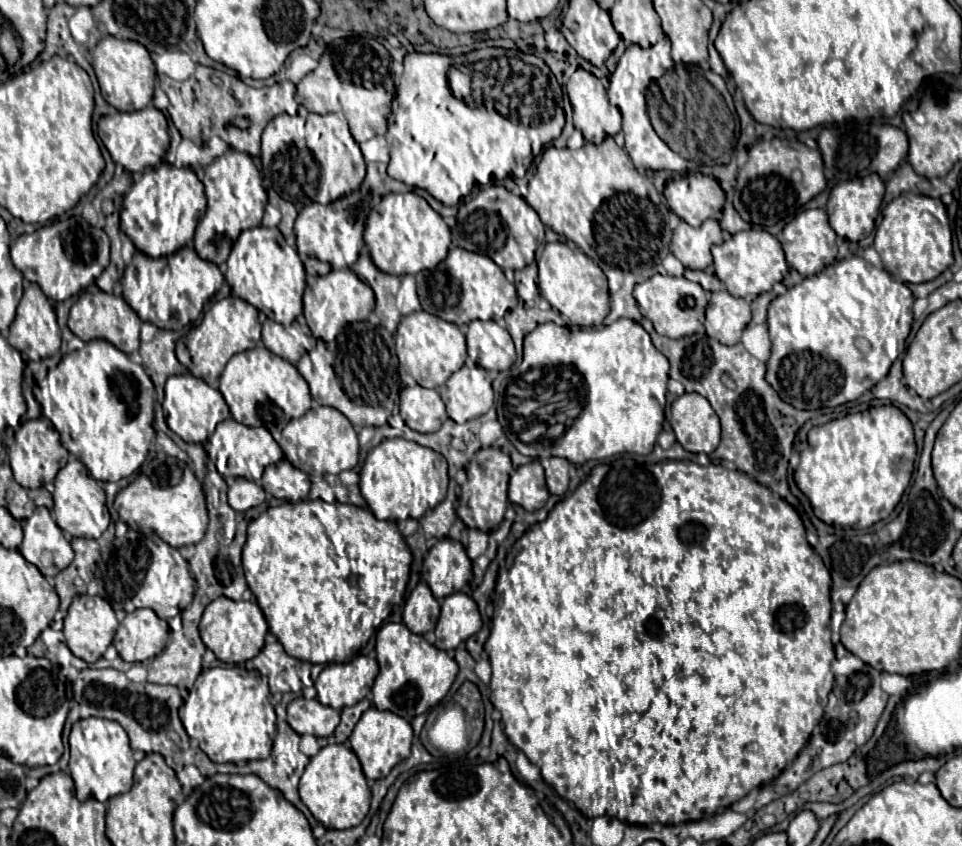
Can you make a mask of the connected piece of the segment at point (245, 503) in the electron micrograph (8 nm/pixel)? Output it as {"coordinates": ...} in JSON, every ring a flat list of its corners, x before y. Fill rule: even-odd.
{"coordinates":[[234,479,228,489,228,503,236,511,246,511,264,501,264,489,254,481]]}

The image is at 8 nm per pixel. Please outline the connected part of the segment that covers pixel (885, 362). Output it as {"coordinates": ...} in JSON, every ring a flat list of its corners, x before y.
{"coordinates":[[845,241,838,249,838,252,844,252,843,259,812,277,806,277,800,285,788,289,786,295,776,297,768,307,772,353,768,359,766,381,796,409,838,407,846,401,856,401,888,375,890,365,904,351,906,337,910,335,914,303,910,289,904,283,894,281,884,269,866,263,857,255,847,258,848,248,849,241]]}

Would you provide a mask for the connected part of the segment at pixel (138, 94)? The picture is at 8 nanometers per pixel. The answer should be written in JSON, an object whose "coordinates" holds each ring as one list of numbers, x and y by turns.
{"coordinates":[[108,35,94,47,92,67,96,71,102,97,118,111,138,111,152,103,154,85,156,85,156,69,144,45,138,45,136,41,122,41]]}

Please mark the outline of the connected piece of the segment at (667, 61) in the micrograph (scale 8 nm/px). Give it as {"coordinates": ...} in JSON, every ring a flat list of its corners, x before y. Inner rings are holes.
{"coordinates":[[667,38,657,42,648,49,642,49,636,44,630,45,622,59,616,65,614,75,610,77,610,87,608,87,608,99,612,105,616,105,622,113,622,131,626,133,626,151,632,159,632,163,638,169,666,169,666,171,682,171,688,167,688,161,676,155,652,129,650,117,646,113,646,89,652,81,674,66,674,61,670,56,671,43]]}

